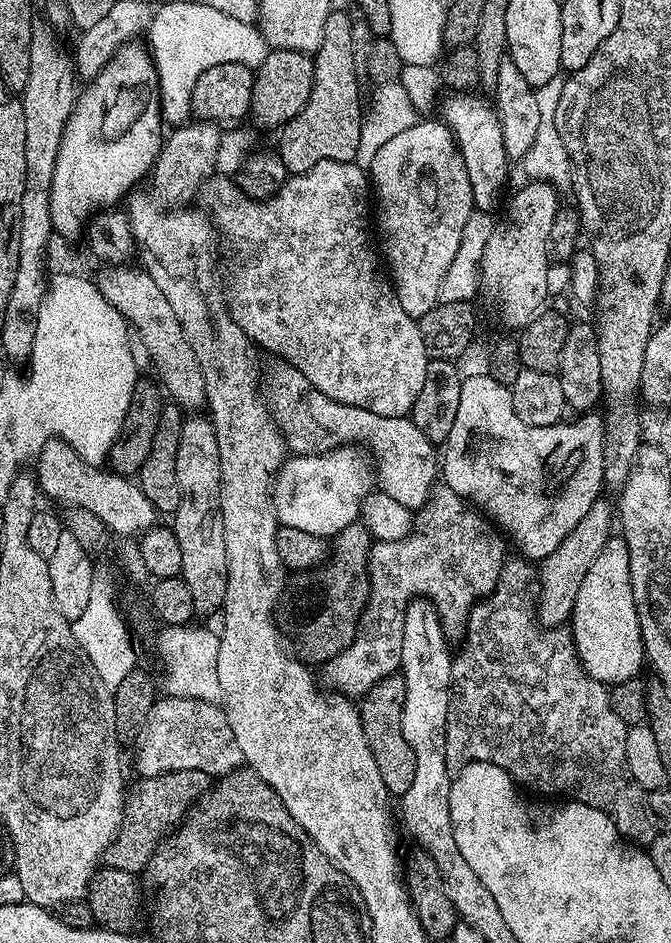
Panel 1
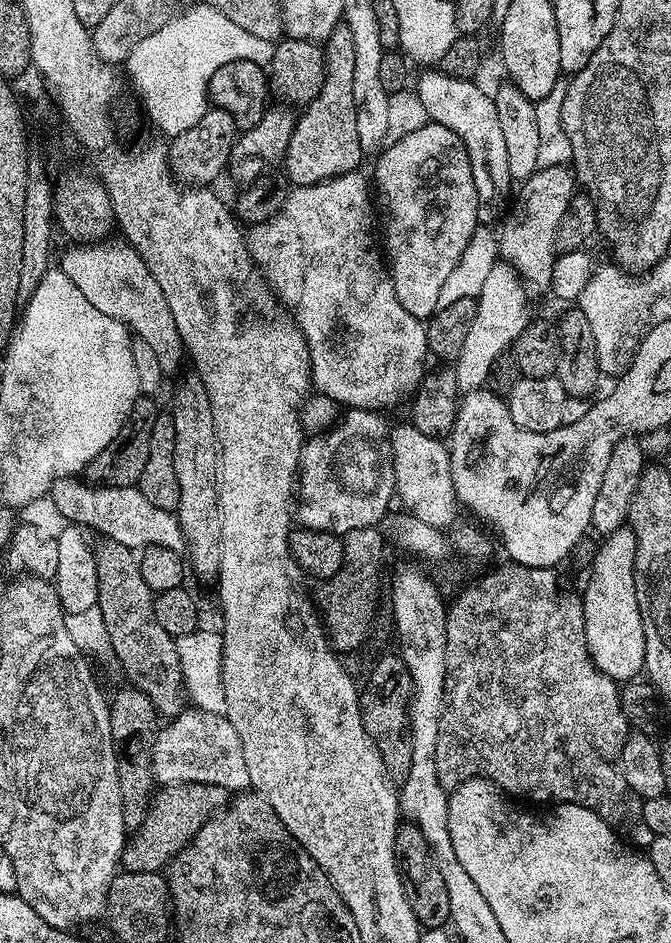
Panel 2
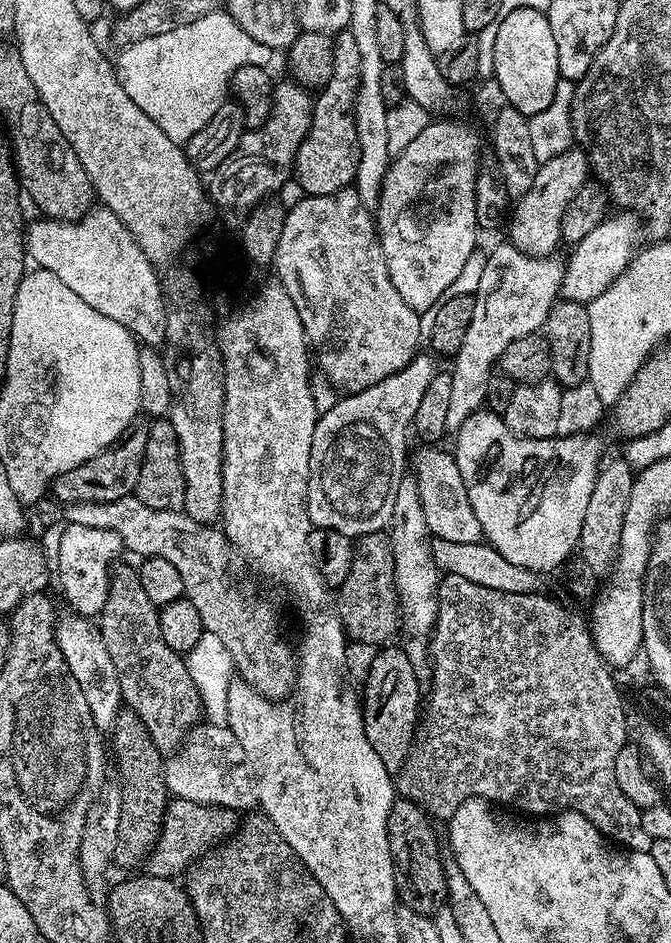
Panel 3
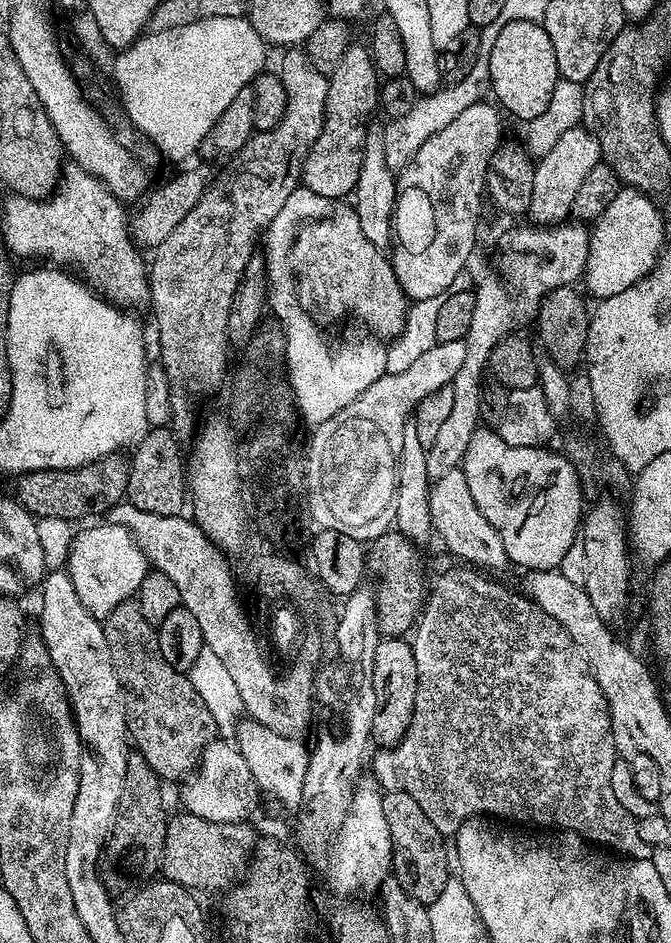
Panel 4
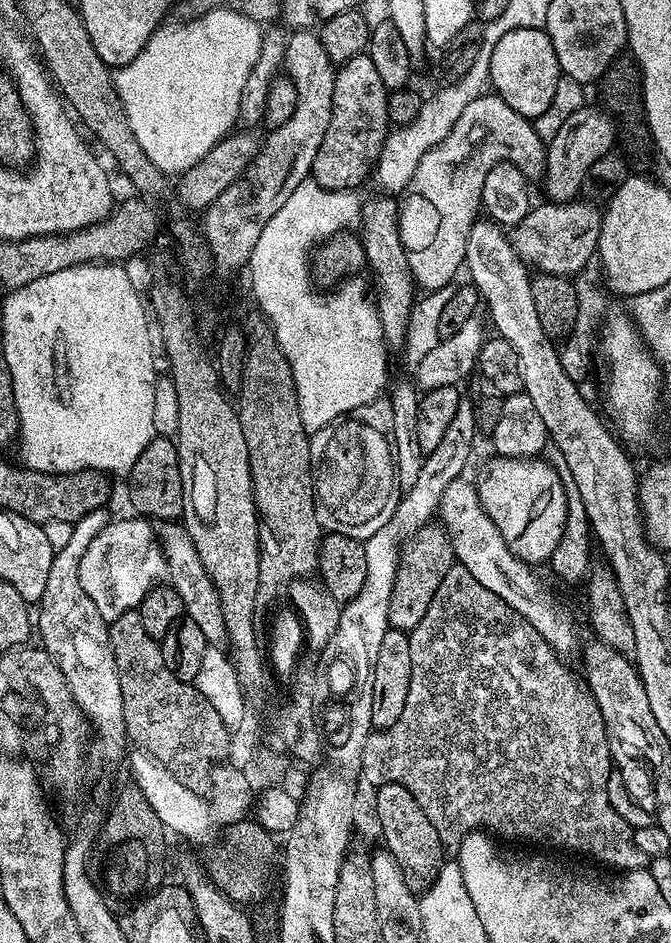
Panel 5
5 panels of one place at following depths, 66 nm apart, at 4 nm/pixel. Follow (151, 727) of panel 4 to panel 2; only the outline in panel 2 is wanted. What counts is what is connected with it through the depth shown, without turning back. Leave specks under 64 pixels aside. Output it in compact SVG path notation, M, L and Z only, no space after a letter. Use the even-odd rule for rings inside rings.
M104 540L101 548L95 549L96 557L94 558L94 566L98 570L98 598L96 603L101 610L102 619L106 624L106 630L109 631L110 640L112 642L111 655L120 663L120 668L124 671L124 676L129 685L138 690L142 690L142 694L146 694L146 698L150 698L153 707L161 717L171 718L183 712L186 707L186 693L184 687L184 678L182 674L182 666L179 664L179 652L176 649L177 641L170 634L166 634L166 630L162 630L162 625L158 623L158 618L154 614L154 593L150 590L150 586L146 586L146 582L142 582L142 570L137 553L131 548L122 546L122 542L114 542L113 540Z

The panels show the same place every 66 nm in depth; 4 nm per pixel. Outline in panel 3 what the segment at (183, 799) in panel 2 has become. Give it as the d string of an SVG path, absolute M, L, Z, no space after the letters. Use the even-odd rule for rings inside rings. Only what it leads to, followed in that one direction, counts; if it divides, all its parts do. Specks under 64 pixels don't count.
M173 799L164 811L164 826L146 861L147 875L171 880L179 877L179 872L187 873L205 852L227 840L237 827L238 816L233 809Z

